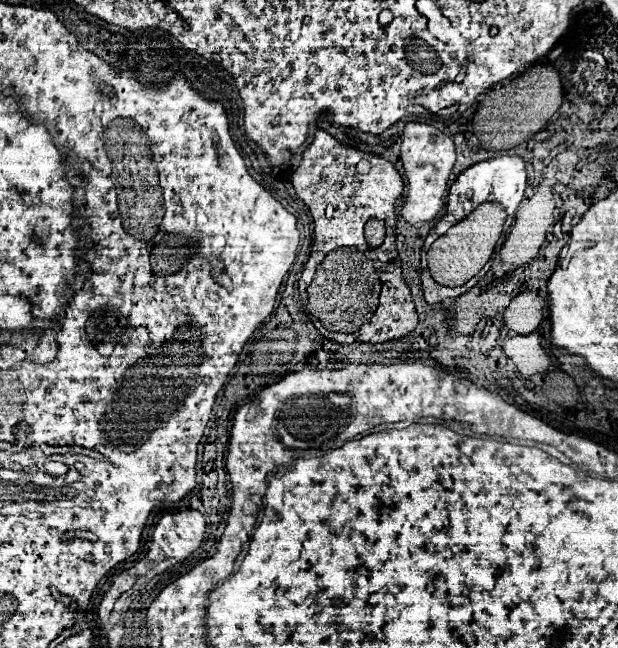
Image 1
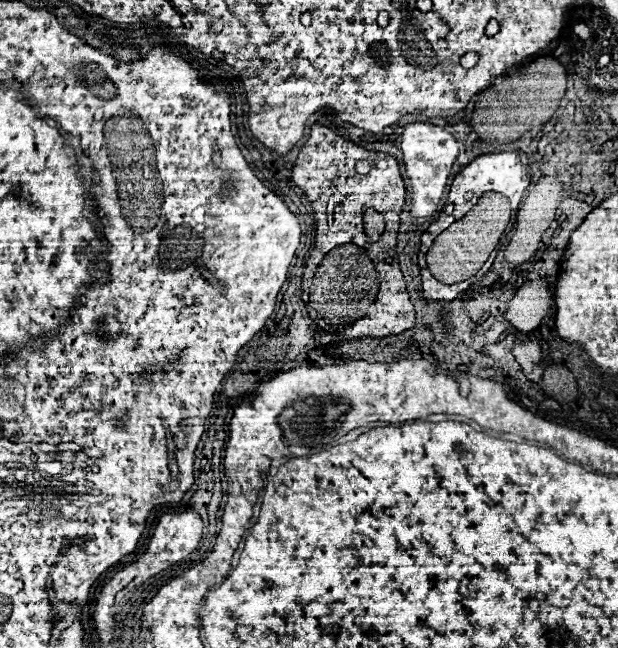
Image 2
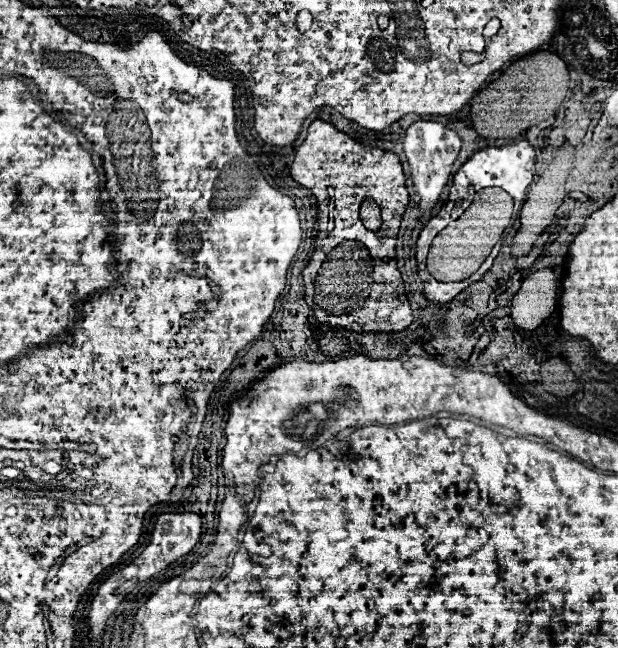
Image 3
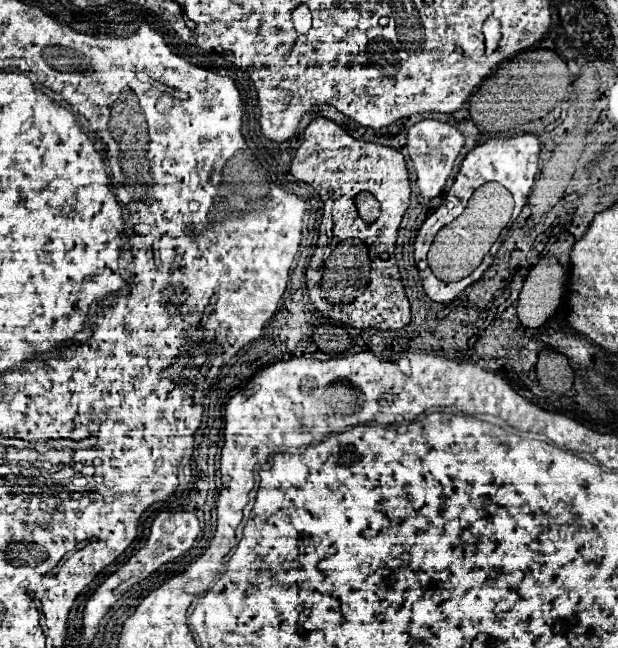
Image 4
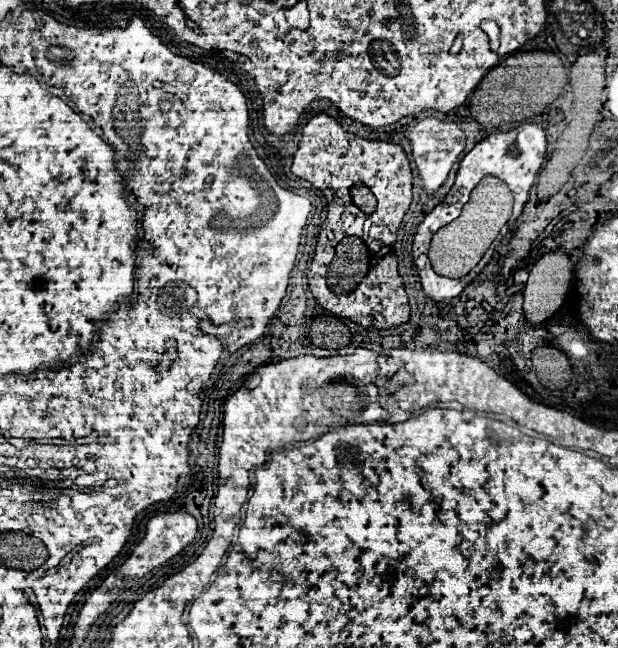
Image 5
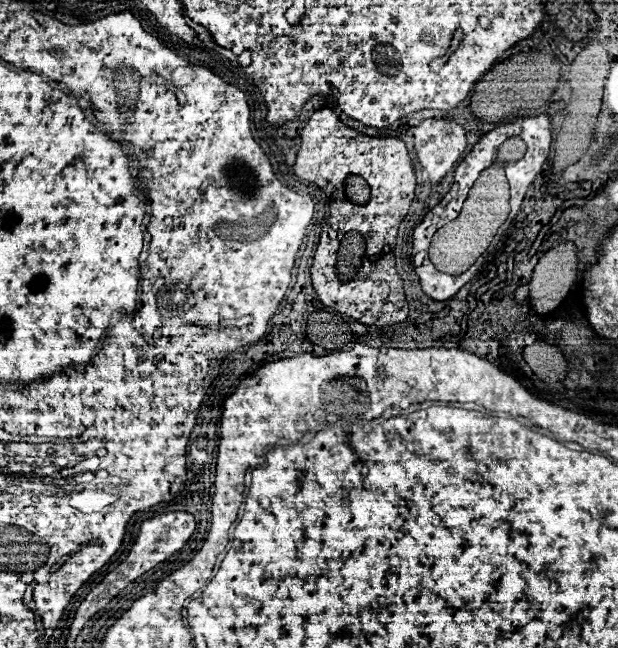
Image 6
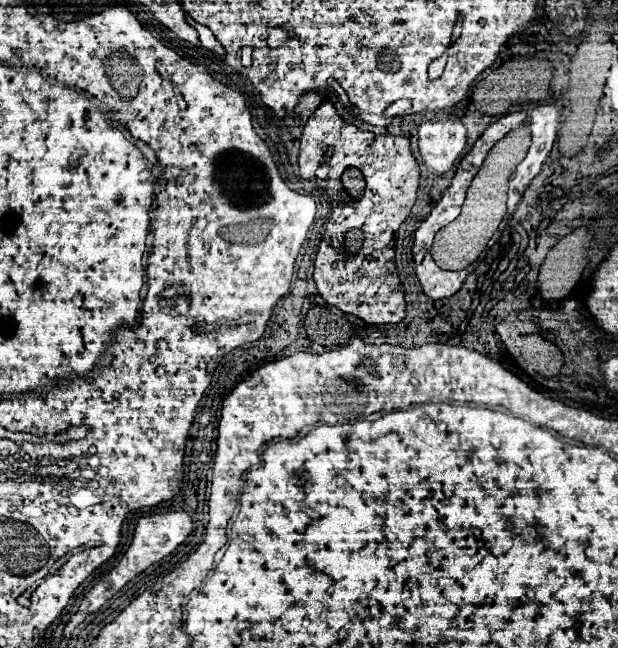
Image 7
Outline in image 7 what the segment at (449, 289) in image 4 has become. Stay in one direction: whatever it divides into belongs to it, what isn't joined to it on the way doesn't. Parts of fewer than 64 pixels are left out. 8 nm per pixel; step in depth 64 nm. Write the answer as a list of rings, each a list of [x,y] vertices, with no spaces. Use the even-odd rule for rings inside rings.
[[[424,260],[422,264],[416,266],[416,276],[424,288],[424,294],[434,298],[434,300],[442,300],[442,298],[450,298],[452,294],[456,294],[466,276],[476,268],[478,262],[470,264],[468,268],[460,270],[460,272],[448,272],[448,270],[440,270],[434,260]]]

